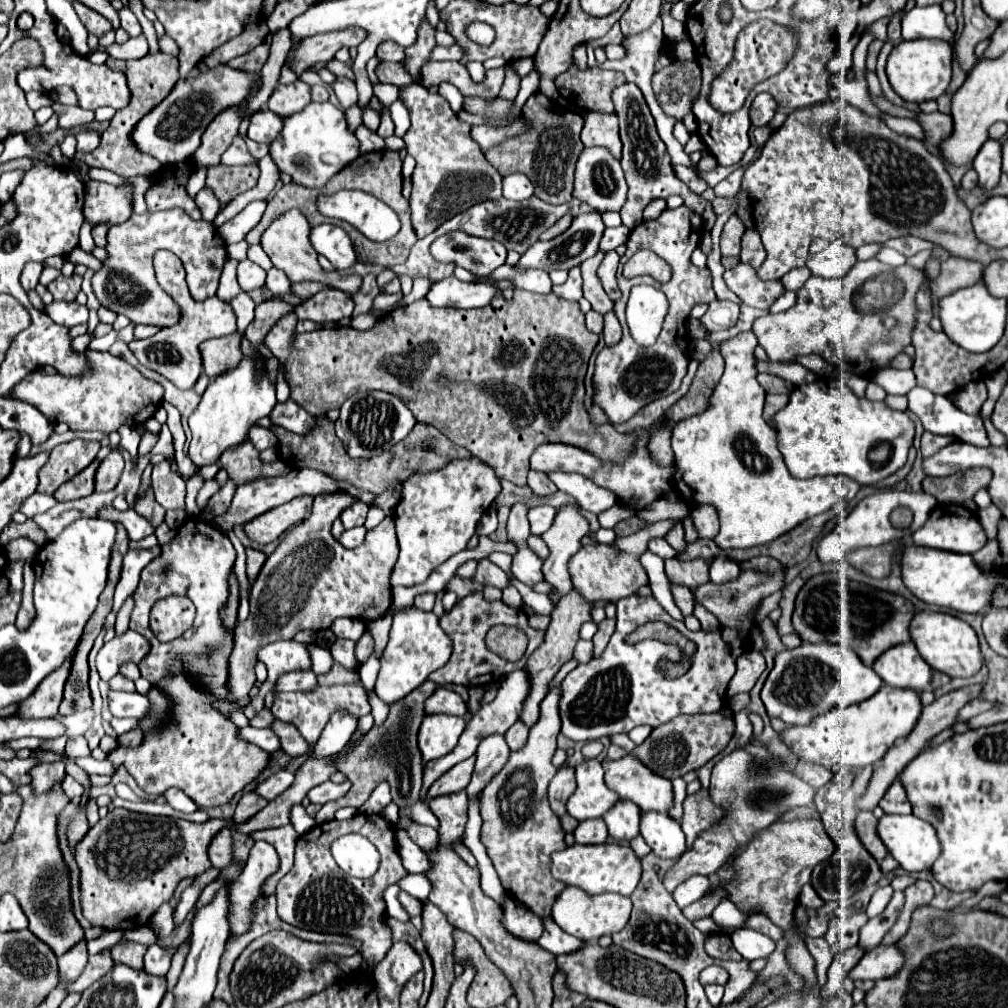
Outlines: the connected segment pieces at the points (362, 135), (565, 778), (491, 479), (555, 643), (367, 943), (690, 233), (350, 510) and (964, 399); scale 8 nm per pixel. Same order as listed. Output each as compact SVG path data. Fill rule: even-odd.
M360 125L354 133L360 141L360 153L368 153L368 151L378 151L378 149L384 149L384 139L378 137L376 133L368 131L368 127Z
M572 767L558 769L558 773L554 775L554 779L550 781L550 787L548 787L548 801L550 801L550 807L554 813L558 813L558 815L566 813L566 799L572 795L572 789L576 787L574 783L576 781L572 777Z
M476 457L468 461L452 461L452 465L446 465L440 471L410 477L402 487L404 497L394 513L400 557L390 577L392 587L424 583L438 565L454 553L464 551L466 543L476 533L480 517L500 493L500 481L494 469Z
M572 589L564 601L560 601L560 605L556 607L556 611L550 615L552 621L544 633L544 641L542 645L528 657L524 669L528 673L528 679L530 679L530 691L528 691L528 697L524 699L524 705L522 705L522 713L520 713L520 721L526 725L526 727L534 727L534 723L538 721L538 705L540 701L546 697L548 693L548 685L550 681L554 679L554 675L560 671L560 667L572 659L572 651L576 647L576 641L578 641L578 631L582 627L582 623L586 621L592 621L592 603L586 601L584 597L580 597L580 593L576 589Z
M354 815L346 821L328 821L320 823L308 833L300 835L296 841L296 857L294 867L278 881L276 899L278 899L278 917L290 925L320 931L320 933L344 933L354 939L362 939L362 955L366 961L380 961L392 943L390 927L386 925L386 905L382 893L388 885L398 883L400 877L408 875L402 867L402 859L396 849L394 827L380 815ZM360 833L372 845L376 845L380 853L380 867L376 875L368 879L346 877L342 869L338 869L336 861L330 855L330 843L336 837Z
M682 205L678 209L666 209L658 219L642 221L640 225L636 225L636 229L630 231L630 237L626 243L628 251L620 257L620 269L616 273L618 289L622 293L622 297L616 301L616 317L622 323L624 335L616 345L604 347L598 353L596 371L594 371L594 379L598 385L596 403L606 413L610 425L618 425L618 423L628 421L644 405L674 393L682 383L682 377L684 377L688 361L690 361L690 343L688 343L690 339L686 333L686 319L688 319L694 305L714 301L714 291L710 287L710 271L698 269L690 261L692 251L700 243L700 235L702 235L702 219L698 215L694 215L686 205ZM638 249L654 251L658 257L668 261L668 265L672 267L672 279L664 285L658 285L664 293L668 293L670 309L668 309L668 315L666 315L666 321L664 321L664 327L662 327L658 341L648 349L640 349L632 341L626 319L624 319L624 309L626 309L626 301L630 295L632 279L622 277L622 265Z
M360 501L352 503L350 507L346 507L346 509L340 513L340 519L342 519L342 523L344 523L344 529L352 529L352 527L364 525L366 513L368 513L368 507L366 507L366 505L360 505Z
M972 381L972 385L966 385L960 393L958 393L958 407L964 409L966 413L978 411L982 407L982 403L986 401L986 385Z

